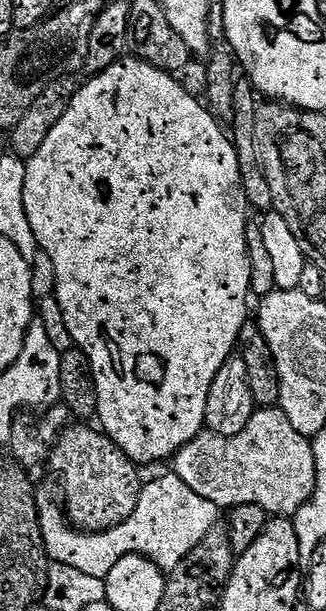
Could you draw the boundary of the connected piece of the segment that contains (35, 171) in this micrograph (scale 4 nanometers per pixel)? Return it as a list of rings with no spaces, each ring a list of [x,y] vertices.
[[[134,57],[120,59],[119,62],[109,65],[109,69],[105,69],[100,75],[90,76],[86,80],[88,83],[84,82],[80,86],[78,93],[69,105],[69,109],[65,109],[65,117],[61,117],[61,121],[57,121],[57,125],[53,125],[53,133],[49,133],[49,137],[45,137],[45,145],[41,145],[41,149],[37,149],[37,153],[32,159],[26,160],[25,213],[29,213],[29,225],[33,225],[34,242],[39,243],[38,246],[49,253],[49,257],[53,261],[53,269],[57,269],[54,297],[61,305],[61,313],[65,313],[65,325],[69,325],[69,333],[73,337],[75,347],[83,351],[85,357],[89,357],[89,365],[93,369],[95,388],[97,389],[97,420],[99,419],[100,423],[98,423],[98,426],[103,434],[109,436],[136,465],[159,463],[162,459],[170,460],[183,446],[201,434],[205,427],[205,405],[209,401],[209,389],[213,377],[219,372],[221,365],[225,365],[225,361],[236,350],[241,329],[249,321],[249,315],[247,315],[247,299],[249,300],[251,295],[251,266],[247,256],[247,225],[249,222],[247,211],[249,212],[249,204],[241,185],[241,173],[239,172],[235,144],[232,136],[228,132],[227,135],[223,132],[226,130],[221,126],[219,120],[211,114],[210,110],[200,100],[199,104],[175,79],[178,78],[172,72],[157,69],[143,59]]]

